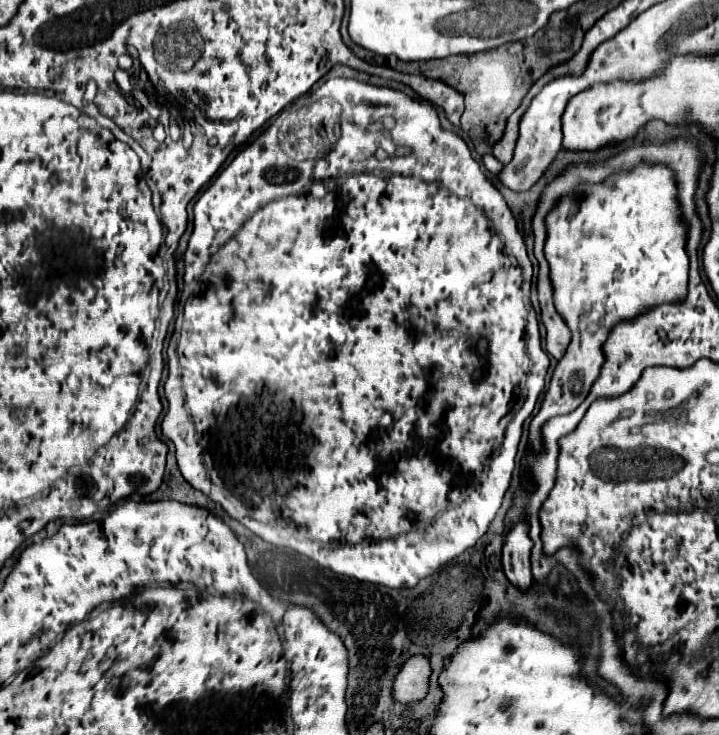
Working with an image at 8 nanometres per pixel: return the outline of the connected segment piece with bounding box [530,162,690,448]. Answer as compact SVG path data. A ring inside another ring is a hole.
M640 162L632 170L618 170L604 182L580 182L580 186L576 186L576 196L564 196L560 202L556 202L556 206L548 212L544 226L548 230L544 254L550 264L554 306L570 328L572 340L564 352L564 358L556 364L540 412L530 422L530 442L534 448L540 448L540 426L546 420L576 410L588 396L604 364L604 342L614 326L620 322L632 322L640 314L646 314L660 304L684 302L684 296L688 294L690 270L690 258L686 252L688 222L684 220L682 206L678 202L676 174L666 164Z

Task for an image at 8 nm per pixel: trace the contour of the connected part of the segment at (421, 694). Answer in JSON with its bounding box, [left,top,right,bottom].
[392,654,432,706]

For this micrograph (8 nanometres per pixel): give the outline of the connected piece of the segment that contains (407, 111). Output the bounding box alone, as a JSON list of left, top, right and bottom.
[162,78,550,588]

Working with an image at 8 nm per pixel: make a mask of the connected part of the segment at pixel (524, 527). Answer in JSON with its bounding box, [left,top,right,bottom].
[502,522,532,592]

